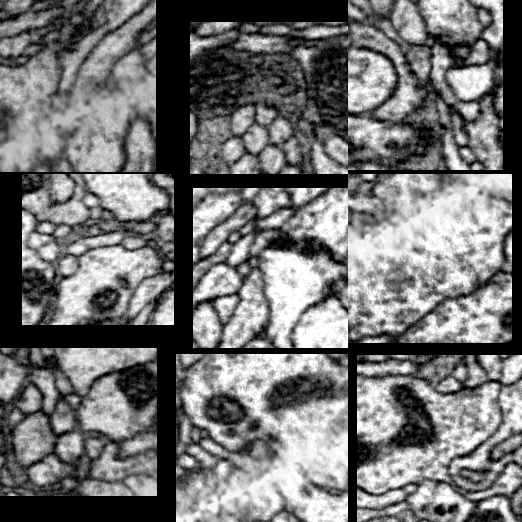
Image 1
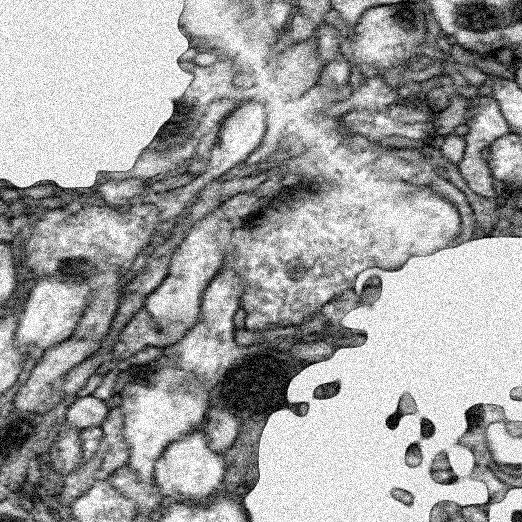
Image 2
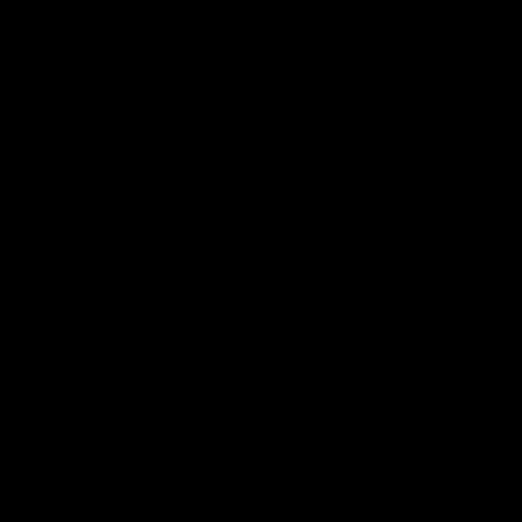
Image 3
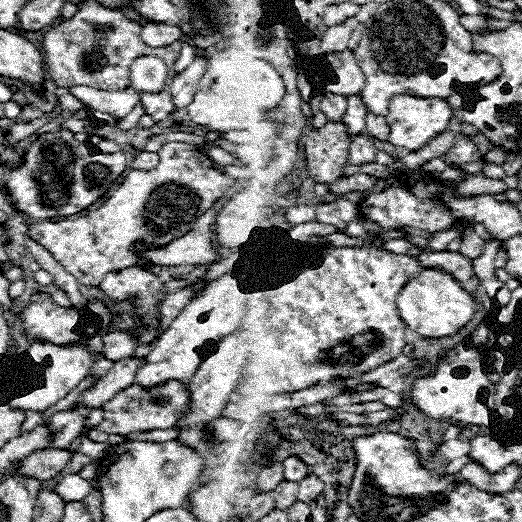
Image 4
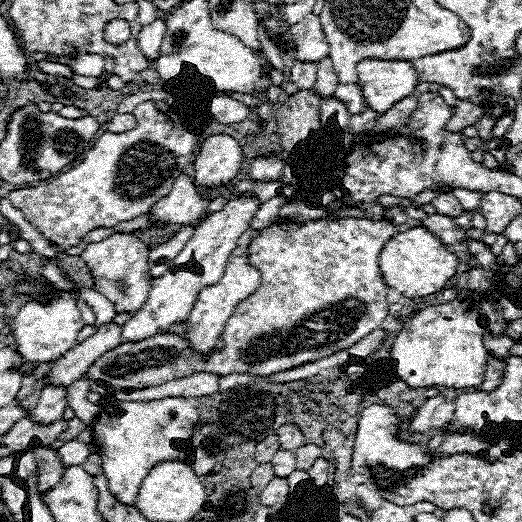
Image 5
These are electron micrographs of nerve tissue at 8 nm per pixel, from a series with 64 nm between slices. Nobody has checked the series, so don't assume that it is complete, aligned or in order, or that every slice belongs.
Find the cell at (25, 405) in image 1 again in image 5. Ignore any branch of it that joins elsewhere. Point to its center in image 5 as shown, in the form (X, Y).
(304, 74)

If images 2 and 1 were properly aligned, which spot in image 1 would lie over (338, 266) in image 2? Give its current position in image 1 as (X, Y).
(439, 276)

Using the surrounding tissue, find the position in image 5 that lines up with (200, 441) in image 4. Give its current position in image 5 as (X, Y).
(192, 397)

